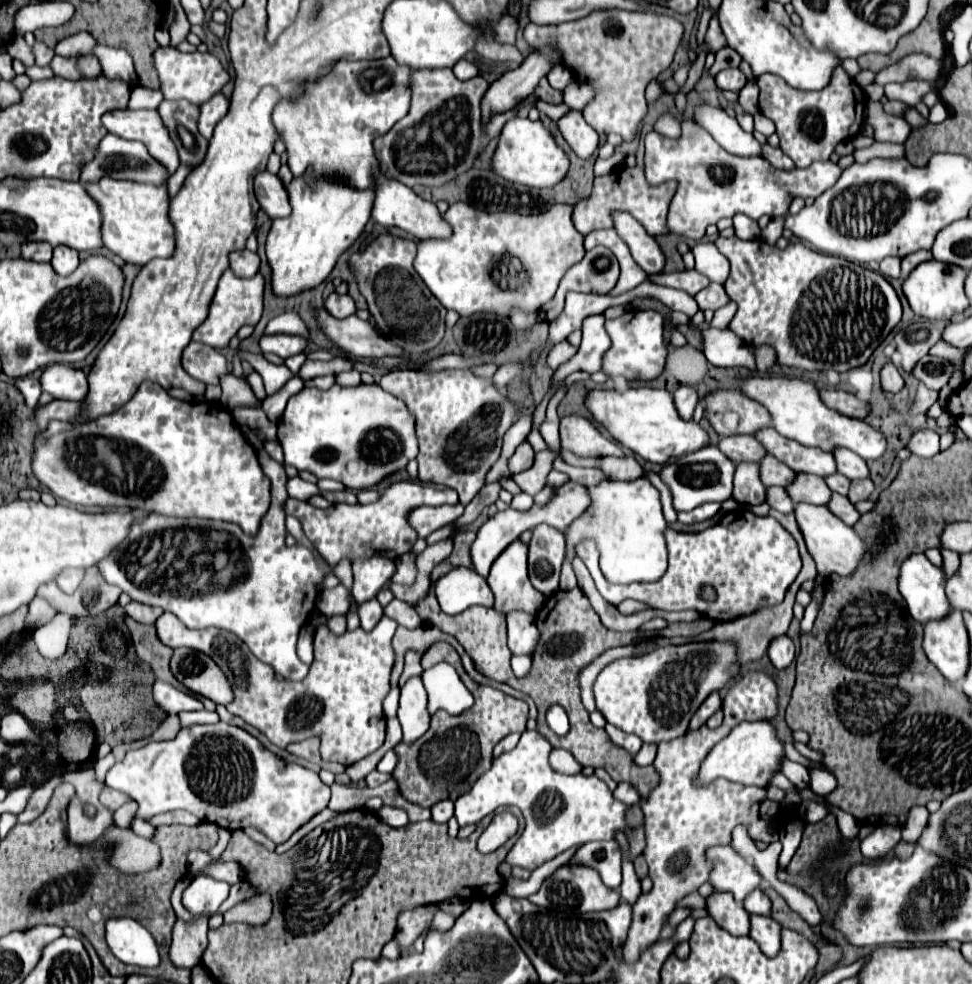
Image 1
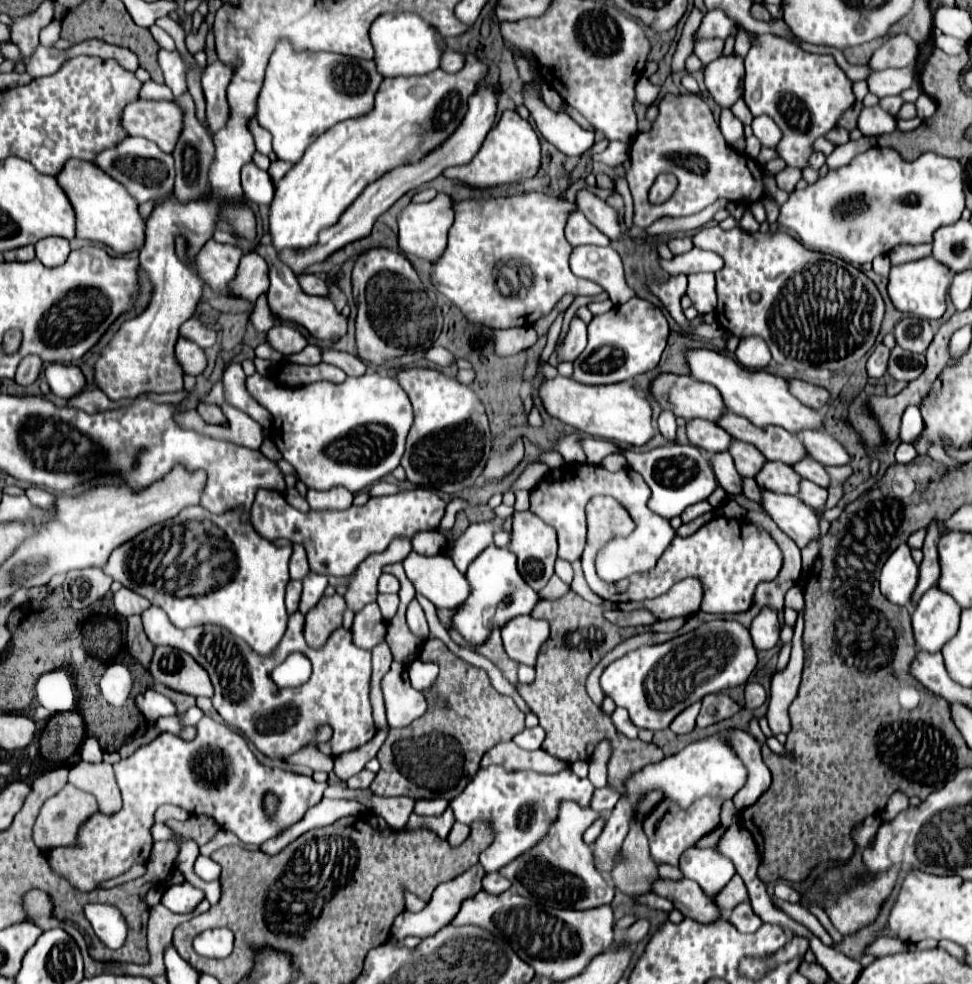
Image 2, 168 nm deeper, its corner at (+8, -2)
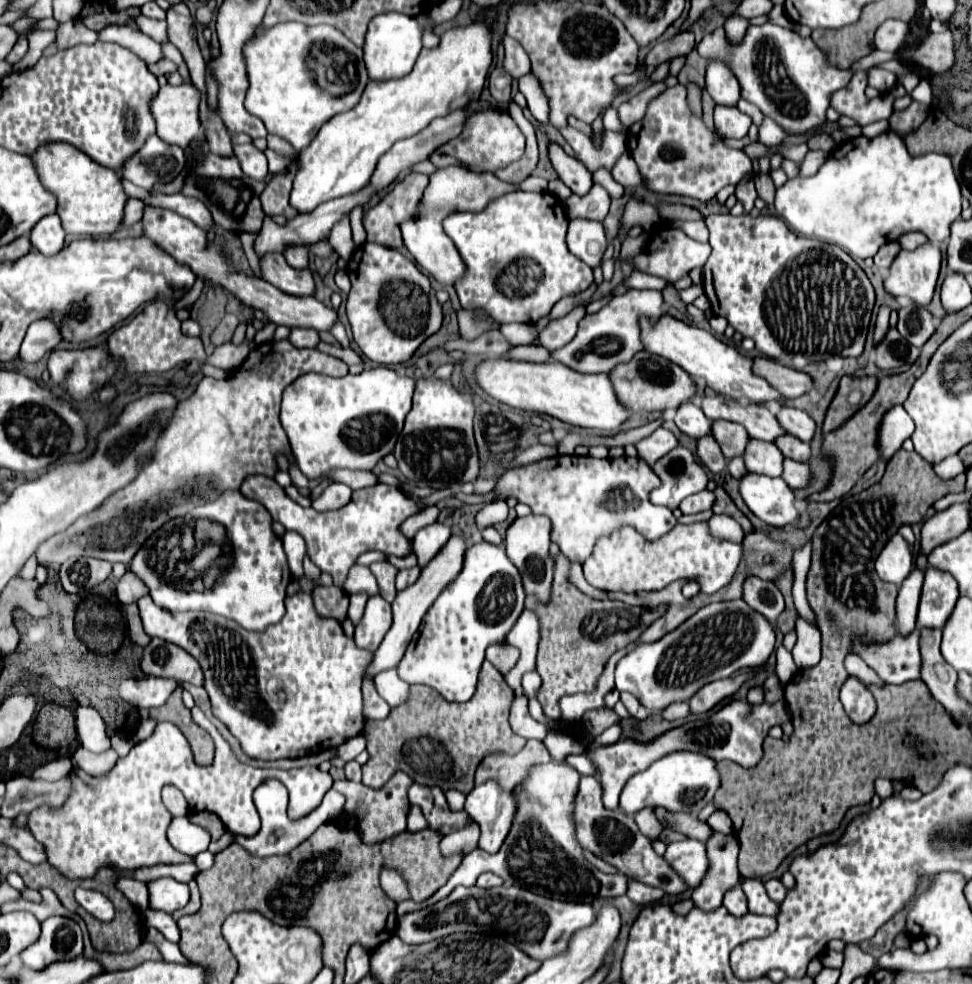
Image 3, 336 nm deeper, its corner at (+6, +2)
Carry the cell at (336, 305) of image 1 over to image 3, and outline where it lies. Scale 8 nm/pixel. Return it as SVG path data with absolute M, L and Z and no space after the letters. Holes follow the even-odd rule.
M287 245L287 249L283 251L287 263L295 269L305 269L307 261L309 261L309 253L307 249L303 249L301 245Z

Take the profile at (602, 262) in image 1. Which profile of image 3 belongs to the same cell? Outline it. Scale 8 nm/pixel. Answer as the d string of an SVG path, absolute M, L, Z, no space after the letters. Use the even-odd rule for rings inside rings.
M583 217L571 219L567 231L567 245L569 251L585 261L589 267L597 267L603 251L607 249L603 225L599 221L583 221Z

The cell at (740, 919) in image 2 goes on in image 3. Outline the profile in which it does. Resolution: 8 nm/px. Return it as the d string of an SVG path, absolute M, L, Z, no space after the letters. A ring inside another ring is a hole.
M739 885L733 887L733 889L729 889L725 893L723 907L727 907L727 911L733 913L733 915L737 915L737 917L747 913L747 899L745 899L745 893L743 893L743 889Z

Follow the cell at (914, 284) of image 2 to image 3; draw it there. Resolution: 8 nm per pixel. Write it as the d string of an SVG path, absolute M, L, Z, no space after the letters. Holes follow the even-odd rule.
M933 243L923 249L901 251L885 279L885 289L891 295L905 295L917 305L929 305L941 267L941 251Z

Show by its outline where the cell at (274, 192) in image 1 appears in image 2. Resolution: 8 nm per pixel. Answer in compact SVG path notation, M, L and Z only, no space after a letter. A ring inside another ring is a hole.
M247 163L241 169L241 187L247 201L257 205L271 205L273 201L273 181L267 171L261 171L255 163Z

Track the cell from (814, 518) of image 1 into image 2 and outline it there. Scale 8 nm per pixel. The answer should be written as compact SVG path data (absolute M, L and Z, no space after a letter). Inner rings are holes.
M763 491L763 509L779 525L779 529L797 543L799 549L805 549L811 541L821 541L817 515L799 497Z

